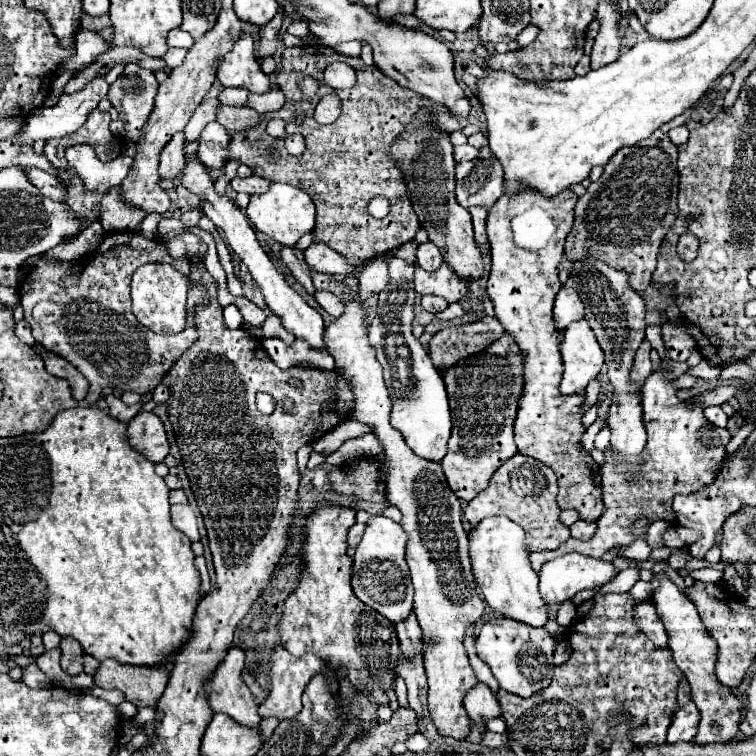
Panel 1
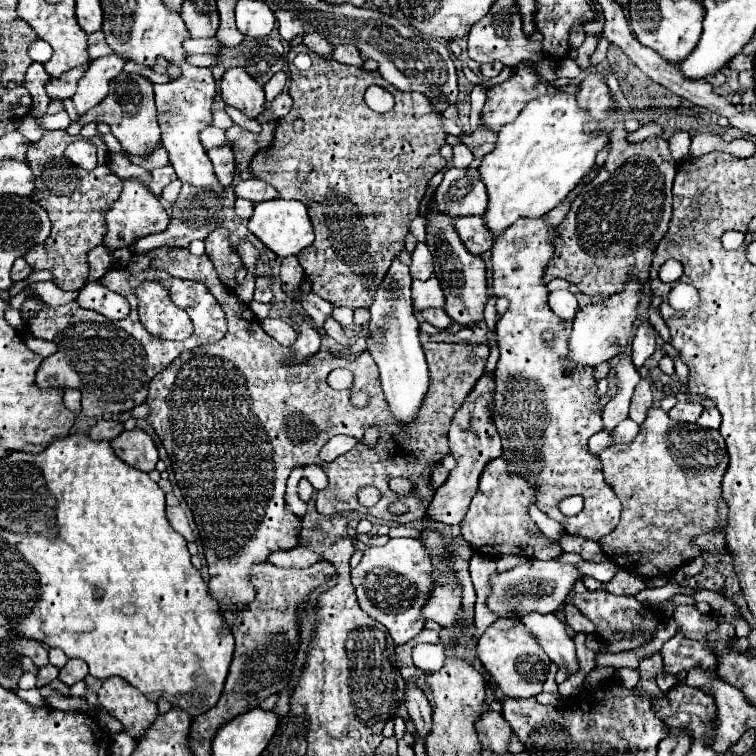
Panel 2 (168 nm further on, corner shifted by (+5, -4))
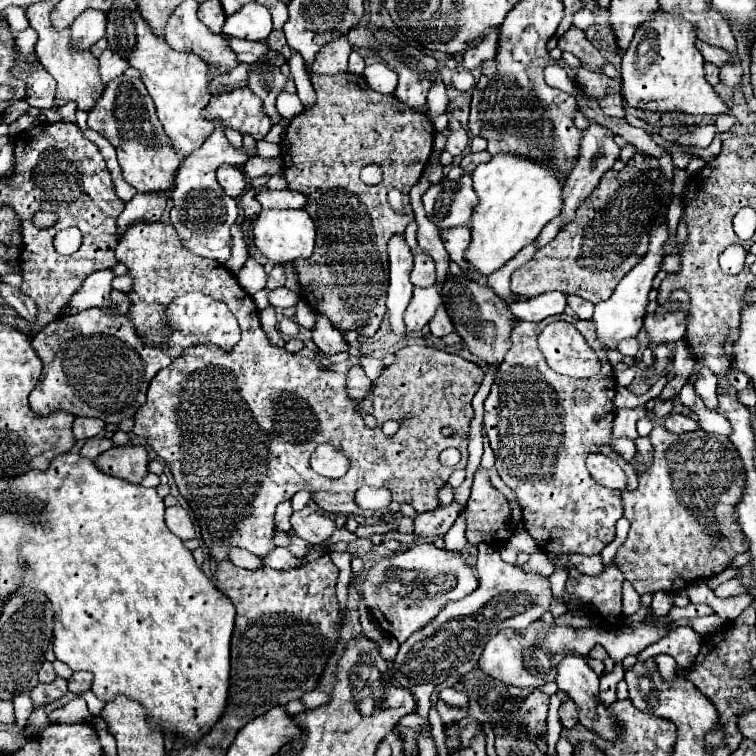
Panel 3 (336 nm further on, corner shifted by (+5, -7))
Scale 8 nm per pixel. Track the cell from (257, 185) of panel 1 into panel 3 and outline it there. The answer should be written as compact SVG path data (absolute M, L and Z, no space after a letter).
M283 189L283 191L259 191L255 195L255 199L267 209L287 209L287 207L303 207L305 205L305 195L299 191L291 191L291 189Z

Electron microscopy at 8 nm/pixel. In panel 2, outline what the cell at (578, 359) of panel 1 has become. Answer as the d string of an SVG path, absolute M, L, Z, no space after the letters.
M631 276L629 284L621 290L609 296L607 300L599 304L589 304L579 308L573 324L573 332L569 338L569 348L571 348L571 362L573 364L587 364L587 366L597 366L605 360L615 358L625 350L631 338L633 322L637 318L637 302L641 294L641 284L637 276Z

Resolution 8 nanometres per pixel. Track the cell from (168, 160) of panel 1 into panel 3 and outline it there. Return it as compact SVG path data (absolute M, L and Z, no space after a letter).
M147 191L147 193L135 193L131 201L127 201L123 213L119 215L117 227L119 235L137 221L159 221L167 201L169 201L171 191Z

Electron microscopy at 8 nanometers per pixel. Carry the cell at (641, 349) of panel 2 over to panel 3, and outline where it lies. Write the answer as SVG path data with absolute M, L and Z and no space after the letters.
M675 291L673 297L679 297L679 309L667 313L649 313L645 315L643 329L649 343L675 343L685 337L685 317L689 307L689 297L685 291Z

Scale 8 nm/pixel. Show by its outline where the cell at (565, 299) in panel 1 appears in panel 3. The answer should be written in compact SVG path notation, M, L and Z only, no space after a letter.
M551 291L551 293L537 295L533 299L513 303L511 313L523 321L543 321L551 315L561 315L565 307L567 307L565 295L559 291Z

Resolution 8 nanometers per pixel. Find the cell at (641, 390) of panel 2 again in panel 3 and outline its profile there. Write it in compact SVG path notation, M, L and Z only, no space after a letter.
M635 407L635 409L619 409L613 421L613 435L615 437L631 437L637 439L637 429L635 423L647 415L645 407Z

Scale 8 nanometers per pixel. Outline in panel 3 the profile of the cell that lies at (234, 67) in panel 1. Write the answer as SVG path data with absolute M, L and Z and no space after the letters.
M249 87L213 95L203 117L221 119L221 127L233 127L239 133L249 133L257 141L271 129L271 119L265 115L263 101Z

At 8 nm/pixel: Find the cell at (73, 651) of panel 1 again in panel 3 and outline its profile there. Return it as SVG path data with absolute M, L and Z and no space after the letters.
M75 671L75 673L71 675L71 679L67 681L69 691L79 693L79 691L87 691L87 689L91 689L91 679L93 679L93 675L91 675L89 671Z

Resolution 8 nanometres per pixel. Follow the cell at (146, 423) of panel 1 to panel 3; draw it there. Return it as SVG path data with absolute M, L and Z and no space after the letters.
M123 445L111 447L103 455L95 459L97 467L109 475L121 477L129 483L141 483L143 477L149 473L149 455L143 445Z

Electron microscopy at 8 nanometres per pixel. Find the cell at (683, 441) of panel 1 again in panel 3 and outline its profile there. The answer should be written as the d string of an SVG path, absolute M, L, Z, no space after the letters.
M655 425L649 441L653 445L653 461L649 465L631 461L639 477L639 487L635 491L623 489L623 517L629 519L631 529L613 561L639 595L655 591L677 593L695 579L723 571L737 553L747 549L747 541L735 525L733 515L733 505L741 499L745 487L743 463L729 437L701 429L677 435L669 433L663 425Z

